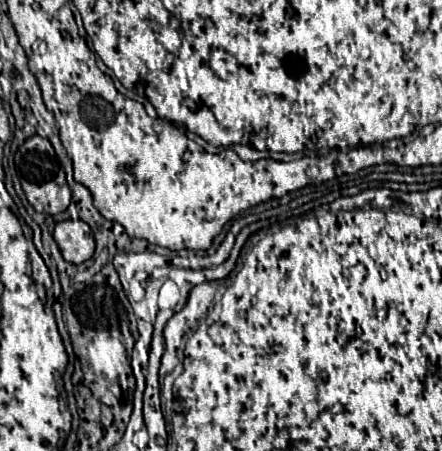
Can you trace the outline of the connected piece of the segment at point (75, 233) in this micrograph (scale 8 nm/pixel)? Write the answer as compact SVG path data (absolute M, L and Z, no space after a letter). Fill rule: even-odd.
M68 219L56 225L54 241L66 261L80 265L88 261L94 253L94 235L86 223L80 219Z

